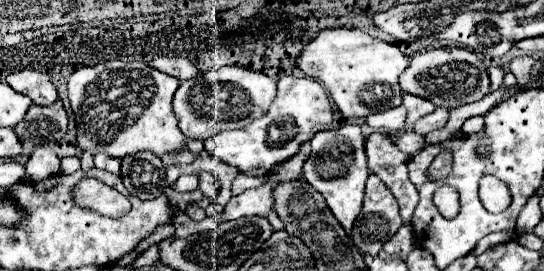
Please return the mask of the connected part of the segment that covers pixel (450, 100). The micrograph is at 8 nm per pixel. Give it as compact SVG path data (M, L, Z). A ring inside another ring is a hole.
M432 48L426 52L416 52L410 58L408 68L400 74L400 88L402 92L430 100L436 106L456 108L482 100L490 88L490 80L476 54L464 48Z

